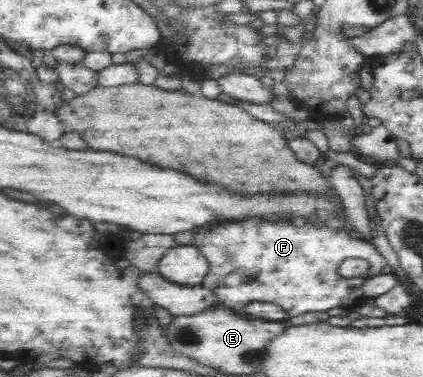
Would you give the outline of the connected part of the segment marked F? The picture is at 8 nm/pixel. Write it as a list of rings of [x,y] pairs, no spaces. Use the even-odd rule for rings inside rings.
[[[260,218],[210,226],[194,234],[188,245],[198,249],[208,261],[208,270],[200,285],[214,293],[216,302],[226,308],[242,308],[262,300],[278,304],[288,318],[306,312],[326,312],[342,304],[348,307],[361,304],[366,299],[362,296],[364,280],[379,275],[385,266],[384,257],[371,241],[346,231],[310,226],[296,228],[290,224],[262,222]],[[354,257],[370,264],[367,277],[340,278],[336,268],[342,260]]]

